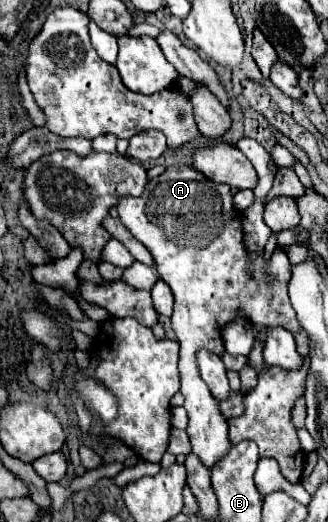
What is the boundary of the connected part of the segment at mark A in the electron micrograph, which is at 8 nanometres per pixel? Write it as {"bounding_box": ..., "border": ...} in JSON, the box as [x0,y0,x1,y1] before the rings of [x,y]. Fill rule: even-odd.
{"bounding_box":[117,165,309,469],"border":[[[189,165],[167,167],[163,175],[147,183],[141,197],[123,197],[117,211],[123,225],[151,251],[159,277],[175,295],[171,321],[181,345],[179,373],[181,393],[185,397],[183,407],[189,417],[187,435],[193,453],[211,469],[227,453],[231,443],[227,437],[227,419],[219,409],[219,401],[201,379],[195,355],[201,349],[223,355],[221,331],[237,317],[245,317],[253,325],[283,327],[295,337],[297,351],[303,357],[309,353],[309,335],[301,329],[287,295],[291,279],[289,257],[283,247],[275,247],[269,265],[263,253],[251,259],[243,243],[241,213],[233,207],[231,187],[207,179]]]}

